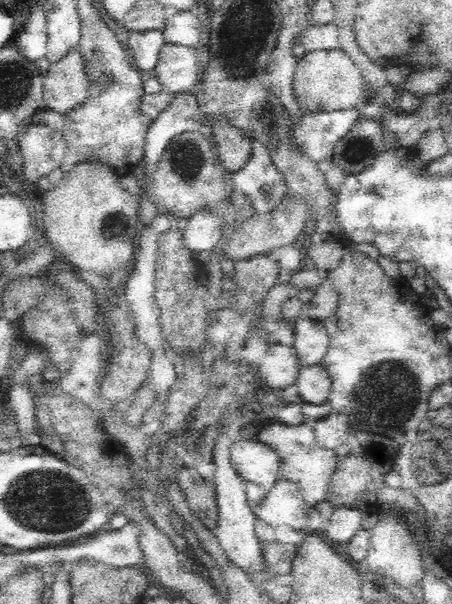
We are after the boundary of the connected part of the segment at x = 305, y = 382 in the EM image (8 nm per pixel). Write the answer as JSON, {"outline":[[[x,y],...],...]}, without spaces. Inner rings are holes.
{"outline":[[[321,364],[301,365],[296,385],[299,395],[303,397],[303,401],[313,403],[313,405],[321,405],[329,397],[331,376],[329,376],[329,372]]]}

